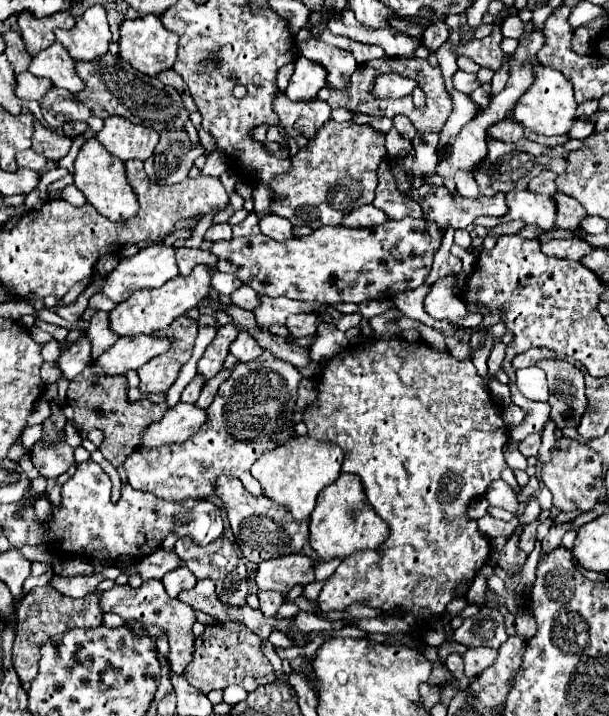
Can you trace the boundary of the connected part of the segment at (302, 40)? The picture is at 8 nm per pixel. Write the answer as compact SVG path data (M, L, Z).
M310 13L308 23L296 35L296 47L298 47L300 55L304 55L306 59L310 59L314 63L320 63L326 69L326 73L328 73L326 81L328 81L330 89L346 91L348 85L350 85L350 75L356 71L358 63L352 57L352 53L342 51L334 45L322 43L322 41L318 41L316 37L310 35L308 27L312 23L318 23L318 21L322 21L322 15L320 13Z

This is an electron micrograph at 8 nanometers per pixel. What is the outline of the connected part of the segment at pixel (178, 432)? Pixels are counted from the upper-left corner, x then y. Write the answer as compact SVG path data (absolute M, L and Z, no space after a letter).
M178 403L176 407L168 409L160 421L150 423L144 429L140 449L156 449L162 445L186 441L202 427L204 421L206 421L204 409L188 403Z

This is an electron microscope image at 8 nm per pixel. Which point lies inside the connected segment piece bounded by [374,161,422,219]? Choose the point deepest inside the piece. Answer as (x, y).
(389, 198)

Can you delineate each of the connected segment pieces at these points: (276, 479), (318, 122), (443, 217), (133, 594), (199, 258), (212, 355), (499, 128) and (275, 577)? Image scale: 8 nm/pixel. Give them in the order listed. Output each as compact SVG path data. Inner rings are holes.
M294 435L290 443L284 443L284 447L276 447L276 451L264 453L252 467L252 475L260 481L264 495L278 505L284 505L296 521L306 521L316 505L318 493L334 483L340 475L344 453L340 447L332 443L318 443L312 437L300 437Z
M284 93L274 97L274 111L284 127L298 129L306 139L314 139L316 131L330 119L330 105L316 99L316 103L292 103Z
M436 187L426 199L418 203L424 209L424 217L428 221L434 221L442 229L448 229L448 227L466 229L480 215L504 217L508 213L506 193L496 193L492 197L466 199L460 195L450 195L446 187Z
M148 579L138 589L134 589L130 585L114 585L112 589L100 593L100 609L116 613L124 621L142 619L142 623L146 623L146 625L156 623L162 629L166 629L168 641L170 641L170 665L172 665L172 671L184 673L186 665L192 659L192 641L194 641L194 637L192 637L190 629L192 629L192 623L194 623L194 611L186 603L172 603L172 599L166 595L164 585L162 585L160 579Z
M180 247L180 249L176 249L176 259L178 259L178 267L180 267L182 275L188 275L194 265L216 267L216 255L210 251L202 251L202 249Z
M224 325L218 329L214 341L208 345L206 353L198 361L198 375L204 377L204 381L210 381L224 369L224 359L230 353L232 341L238 337L238 331L234 325Z
M500 121L500 123L496 123L496 127L492 127L492 137L500 139L500 141L516 143L516 141L524 139L524 127L520 127L520 123L516 123L516 121Z
M286 555L268 559L258 565L256 583L260 591L278 591L286 595L294 585L308 585L314 581L314 561L306 555Z

